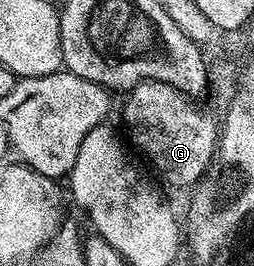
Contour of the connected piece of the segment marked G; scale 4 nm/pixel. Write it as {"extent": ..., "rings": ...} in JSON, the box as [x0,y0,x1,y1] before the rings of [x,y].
{"extent":[123,81,220,186],"rings":[[[143,81],[126,94],[127,106],[123,109],[123,117],[131,128],[131,137],[135,145],[151,160],[151,165],[171,185],[194,186],[207,172],[217,148],[220,126],[215,125],[211,117],[206,117],[188,94],[180,93],[172,85],[166,85],[160,81]]]}

